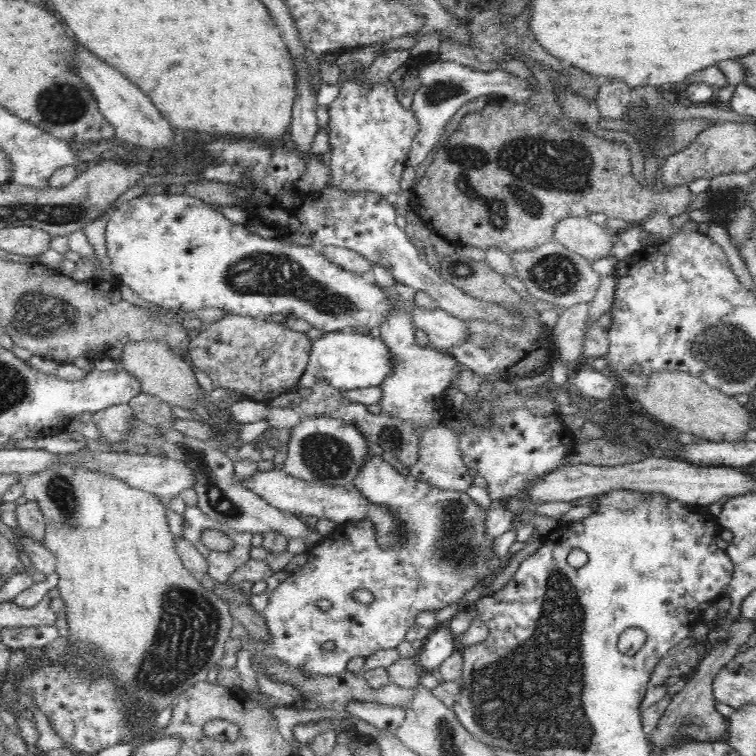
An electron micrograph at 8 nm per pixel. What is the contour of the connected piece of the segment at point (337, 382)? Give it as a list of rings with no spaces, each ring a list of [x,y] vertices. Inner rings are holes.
[[[334,332],[314,341],[310,354],[309,364],[298,384],[300,388],[311,388],[318,380],[326,379],[332,386],[344,392],[360,388],[382,387],[395,368],[400,365],[396,353],[388,344],[384,343],[381,336],[373,338],[371,335],[357,333]]]

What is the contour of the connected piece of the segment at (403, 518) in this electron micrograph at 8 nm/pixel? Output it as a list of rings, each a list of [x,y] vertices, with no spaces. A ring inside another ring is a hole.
[[[379,452],[374,453],[370,462],[366,466],[362,467],[359,472],[359,476],[353,480],[355,487],[364,495],[366,503],[374,505],[374,507],[380,507],[386,515],[392,517],[392,521],[396,523],[396,542],[394,544],[381,544],[379,541],[379,528],[377,524],[367,516],[360,518],[360,520],[349,521],[339,526],[333,533],[326,536],[320,541],[313,549],[308,551],[307,563],[298,571],[294,572],[292,576],[288,577],[283,583],[274,589],[268,605],[263,610],[263,615],[266,617],[270,632],[272,633],[272,642],[263,643],[259,641],[257,644],[257,652],[263,654],[263,656],[275,656],[280,660],[285,660],[302,670],[307,670],[312,674],[336,674],[338,672],[344,672],[348,662],[351,658],[364,658],[367,659],[372,656],[378,650],[384,650],[386,648],[396,648],[400,646],[406,638],[406,632],[410,632],[410,628],[414,627],[416,616],[420,612],[434,612],[434,610],[442,610],[442,608],[448,608],[448,606],[454,606],[454,604],[464,604],[464,596],[468,598],[468,592],[478,586],[480,582],[496,576],[498,572],[502,572],[506,567],[507,558],[510,557],[510,553],[505,556],[500,556],[494,552],[494,539],[496,536],[492,536],[487,531],[487,518],[488,510],[479,506],[464,490],[452,490],[451,488],[438,488],[434,484],[428,484],[428,481],[412,476],[401,474],[396,471],[392,464],[388,464],[380,457]],[[358,589],[366,589],[372,595],[372,602],[370,603],[358,603],[354,599],[354,592]],[[319,599],[327,599],[332,603],[332,606],[327,611],[320,611],[318,605],[316,605]]]

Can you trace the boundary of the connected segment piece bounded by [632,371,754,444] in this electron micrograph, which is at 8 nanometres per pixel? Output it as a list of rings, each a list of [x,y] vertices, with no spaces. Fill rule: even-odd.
[[[658,372],[652,376],[652,386],[648,390],[635,390],[632,394],[641,402],[642,410],[659,418],[668,429],[694,434],[706,441],[730,444],[748,441],[747,434],[754,428],[754,416],[748,412],[747,405],[725,396],[696,376]]]

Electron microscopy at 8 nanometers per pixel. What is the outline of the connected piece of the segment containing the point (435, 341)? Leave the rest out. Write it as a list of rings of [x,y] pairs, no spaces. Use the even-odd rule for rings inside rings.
[[[414,306],[414,315],[416,315],[415,327],[428,334],[431,349],[436,351],[452,352],[456,348],[462,348],[472,338],[468,324],[457,320],[442,309],[436,312],[423,312]]]

